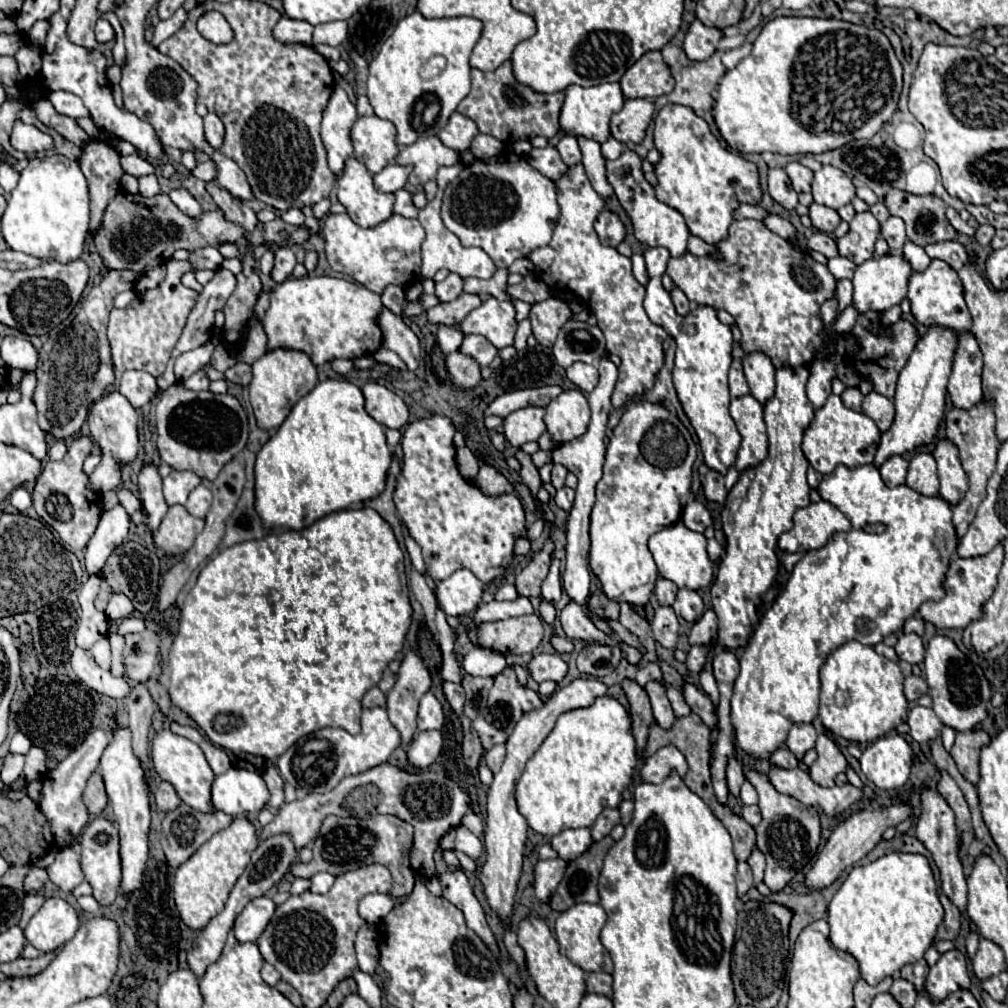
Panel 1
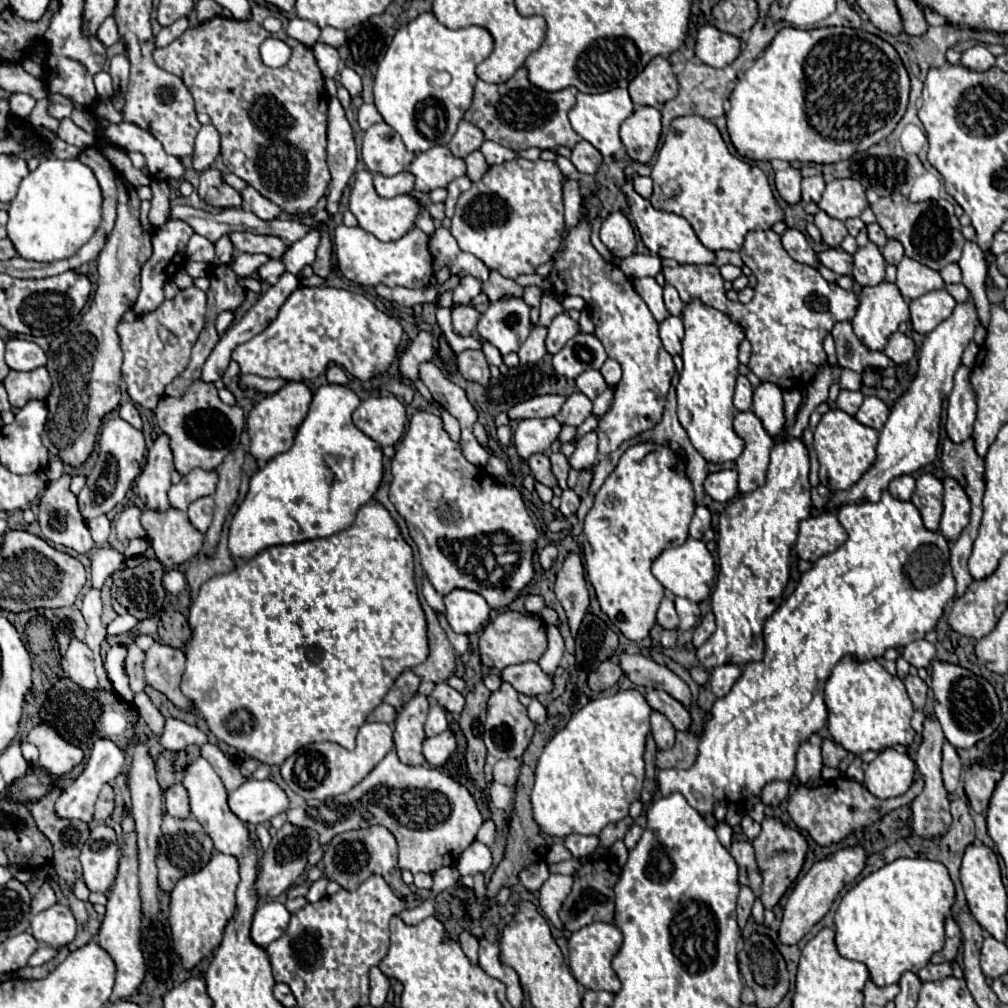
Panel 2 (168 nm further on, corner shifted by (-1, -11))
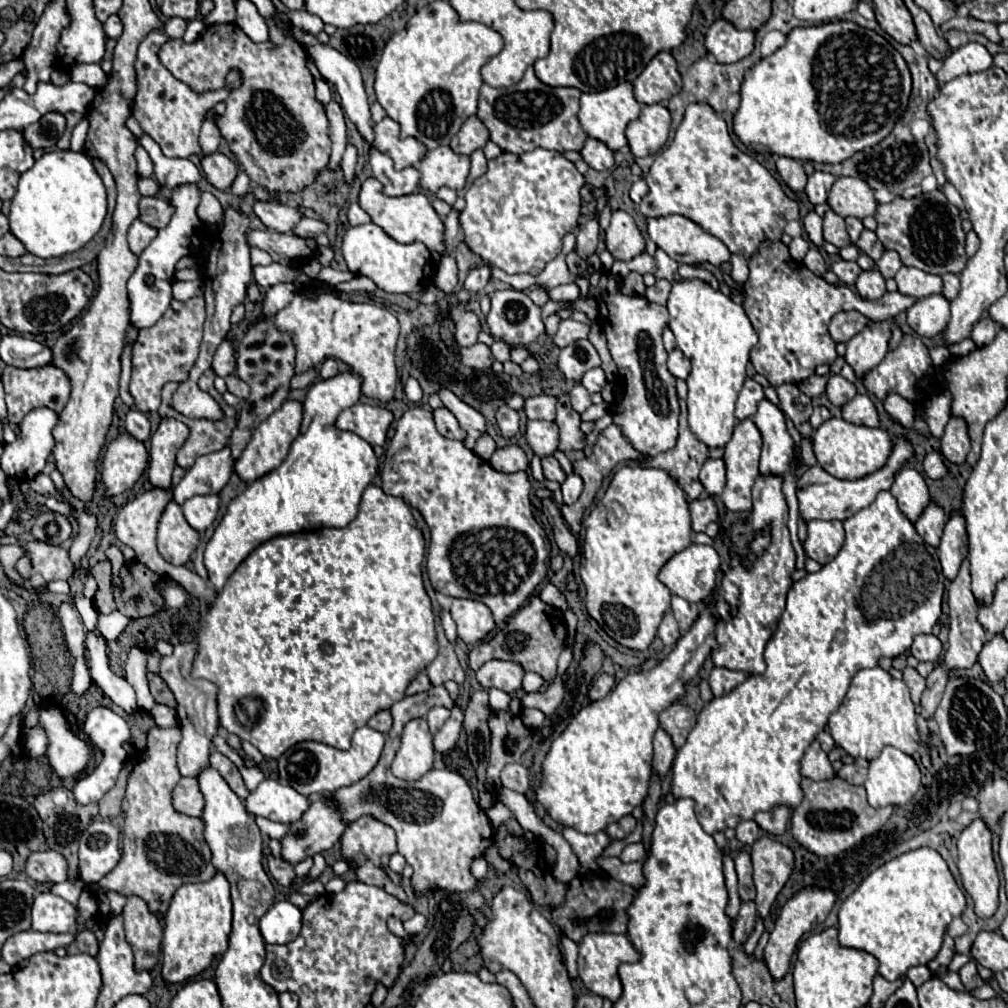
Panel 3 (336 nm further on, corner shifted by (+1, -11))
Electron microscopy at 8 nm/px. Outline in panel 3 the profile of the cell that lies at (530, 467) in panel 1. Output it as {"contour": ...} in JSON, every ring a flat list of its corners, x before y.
{"contour":[[545,456,543,458,543,474,547,480,557,480,559,484,565,480,565,472,559,466,559,462,553,456]]}

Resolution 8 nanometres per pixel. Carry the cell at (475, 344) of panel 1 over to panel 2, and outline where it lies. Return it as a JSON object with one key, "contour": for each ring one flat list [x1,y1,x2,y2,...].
{"contour":[[483,342,481,350,483,350,483,354,485,354,485,358,487,358,489,364,493,364,493,366,501,366,503,364,503,358,501,358,499,350,495,346,491,346,489,342]]}

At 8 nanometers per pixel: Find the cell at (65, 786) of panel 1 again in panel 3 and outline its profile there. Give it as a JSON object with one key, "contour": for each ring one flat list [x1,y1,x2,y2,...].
{"contour":[[95,708,89,712,87,720,85,720,85,734,91,738,91,742,103,752,103,762,85,778,81,778,75,788,73,788,73,794,75,794,75,800,79,804,89,804,89,802,97,802,101,800,117,782,119,778,119,772,127,760,127,752,123,748,123,742,129,740,129,726,127,722,117,716,115,712,111,712,109,708]]}

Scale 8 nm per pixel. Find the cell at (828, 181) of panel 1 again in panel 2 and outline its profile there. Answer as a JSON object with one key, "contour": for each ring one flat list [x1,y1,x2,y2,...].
{"contour":[[833,180,825,186,819,208,831,218,847,220,859,216,867,208,865,190,857,180]]}

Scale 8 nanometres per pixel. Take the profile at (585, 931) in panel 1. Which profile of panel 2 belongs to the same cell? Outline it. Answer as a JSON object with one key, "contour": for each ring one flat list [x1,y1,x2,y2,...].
{"contour":[[591,922,581,930,573,932,567,940,567,950,569,950,569,968,575,980,589,990,619,992,621,982,611,968,611,958,617,954,619,946,621,946,621,932,615,924,609,922]]}

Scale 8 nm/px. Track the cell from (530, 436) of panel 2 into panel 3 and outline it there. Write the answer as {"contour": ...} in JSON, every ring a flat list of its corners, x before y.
{"contour":[[529,420,525,438,535,454,549,456,557,450,557,424,545,420]]}

